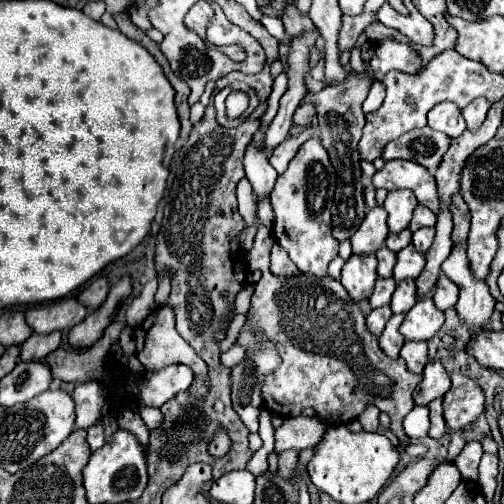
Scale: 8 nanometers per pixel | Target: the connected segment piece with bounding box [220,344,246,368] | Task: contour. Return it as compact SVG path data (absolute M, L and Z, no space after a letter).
M234 344L228 352L224 352L220 358L222 358L222 362L228 366L228 368L234 368L234 364L240 364L242 360L244 360L244 350L238 346L238 344Z

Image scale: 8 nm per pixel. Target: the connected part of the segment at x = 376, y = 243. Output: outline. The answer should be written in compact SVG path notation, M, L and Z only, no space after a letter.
M376 206L366 212L366 218L362 220L360 228L352 234L352 252L354 254L374 254L378 248L384 246L384 240L388 236L386 226L386 210L382 206Z

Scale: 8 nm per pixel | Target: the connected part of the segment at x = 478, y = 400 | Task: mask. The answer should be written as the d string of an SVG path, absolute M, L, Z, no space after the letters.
M452 372L452 386L444 394L444 418L450 430L472 424L484 410L484 394L478 384L460 374Z

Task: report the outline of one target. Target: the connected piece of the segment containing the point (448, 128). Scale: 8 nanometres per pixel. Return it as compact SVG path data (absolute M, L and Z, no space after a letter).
M440 102L428 112L428 126L440 130L450 138L458 138L466 130L466 122L460 114L460 108L452 102Z

